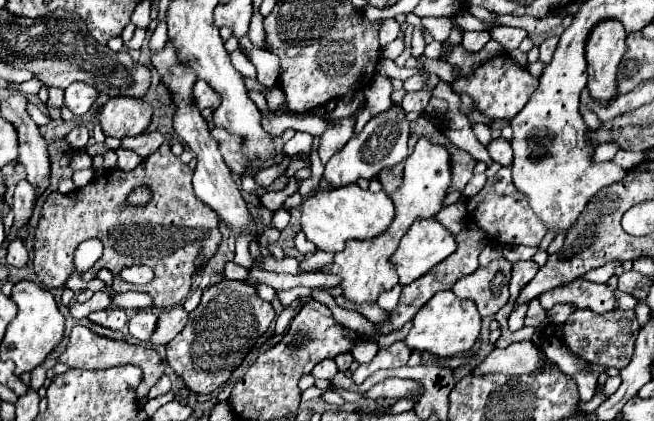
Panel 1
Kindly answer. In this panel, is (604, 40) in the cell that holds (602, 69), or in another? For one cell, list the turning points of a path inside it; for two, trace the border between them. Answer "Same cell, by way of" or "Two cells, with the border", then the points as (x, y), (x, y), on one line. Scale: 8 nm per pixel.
Same cell, by way of (601, 56)

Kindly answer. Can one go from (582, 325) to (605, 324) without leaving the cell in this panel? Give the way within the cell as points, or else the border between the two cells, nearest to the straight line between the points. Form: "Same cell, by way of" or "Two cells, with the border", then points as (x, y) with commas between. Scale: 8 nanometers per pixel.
Same cell, by way of (593, 324)

